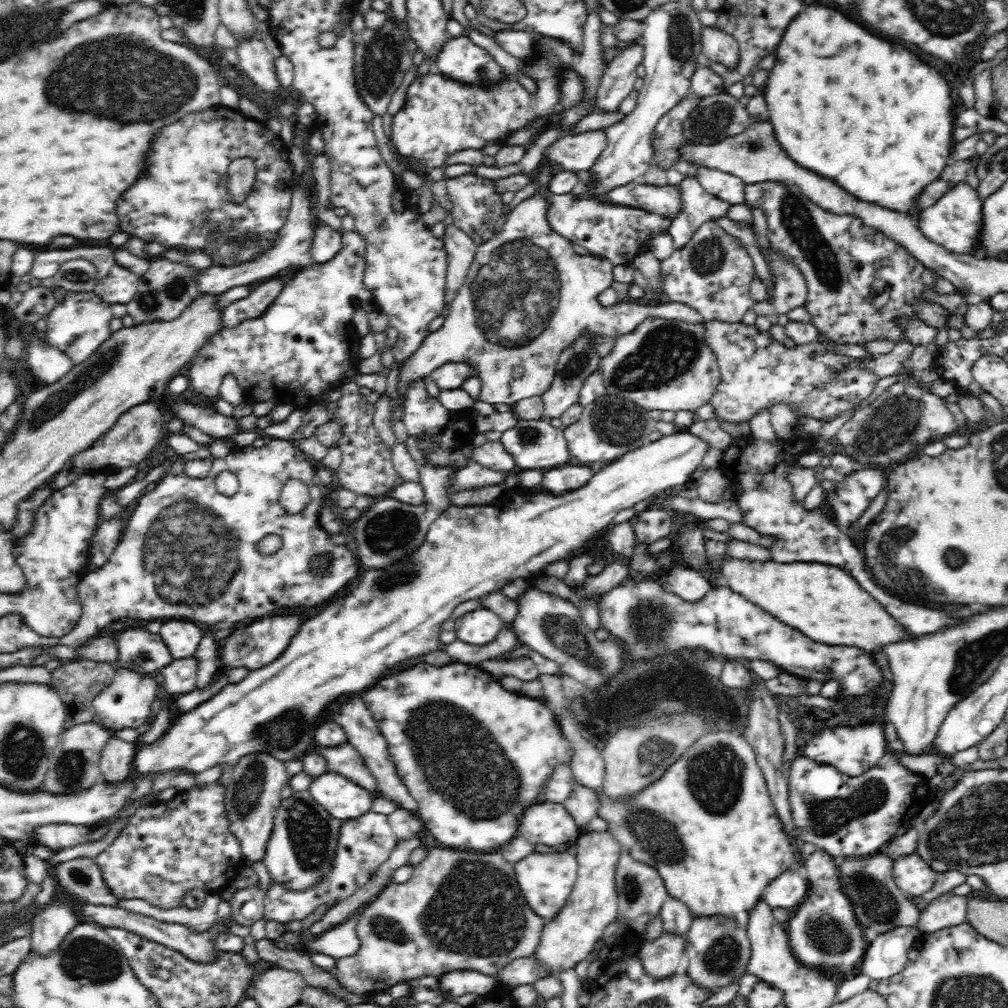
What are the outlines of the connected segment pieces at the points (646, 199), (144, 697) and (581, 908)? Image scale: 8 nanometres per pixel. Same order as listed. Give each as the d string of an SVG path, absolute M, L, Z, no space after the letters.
M619 185L603 195L596 195L599 202L616 203L639 208L666 221L674 221L682 211L682 191L678 185Z
M117 668L114 678L106 688L99 692L94 698L95 722L102 726L108 726L108 729L115 732L123 728L138 728L144 724L146 716L152 715L152 702L156 694L160 694L160 688L156 690L156 682L146 676L145 673L138 673L136 670Z
M582 831L571 846L577 860L577 879L564 908L554 920L544 926L539 944L535 949L535 960L545 966L547 975L575 968L588 957L595 942L602 938L606 926L617 920L618 891L615 886L615 870L621 854L620 844L606 831Z

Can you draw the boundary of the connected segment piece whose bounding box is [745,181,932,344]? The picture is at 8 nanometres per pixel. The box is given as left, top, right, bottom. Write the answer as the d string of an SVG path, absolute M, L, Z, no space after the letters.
M762 181L745 186L746 206L766 215L769 245L785 262L795 264L807 284L805 307L812 315L812 324L818 332L838 343L861 343L865 340L899 340L905 335L892 324L892 316L910 314L908 306L914 296L920 296L924 284L932 284L932 272L906 252L896 241L870 228L853 214L834 214L801 192L797 185L780 181Z

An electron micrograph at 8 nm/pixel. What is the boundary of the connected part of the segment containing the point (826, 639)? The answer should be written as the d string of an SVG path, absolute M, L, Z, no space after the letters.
M724 557L720 561L720 572L723 582L731 591L738 592L744 599L750 600L764 611L770 612L775 619L780 620L788 627L800 631L808 639L829 645L849 645L852 648L864 649L866 652L875 653L886 648L888 644L902 643L908 638L908 628L902 628L890 612L882 612L874 600L870 600L868 592L862 592L846 572L838 572L838 567L828 564L793 562L781 564L774 561L746 561Z

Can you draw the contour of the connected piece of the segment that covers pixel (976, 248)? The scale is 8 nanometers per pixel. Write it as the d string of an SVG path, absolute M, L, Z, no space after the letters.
M962 181L954 183L936 199L936 202L918 214L917 228L926 238L954 254L986 256L986 253L980 249L980 235L983 232L982 205L972 185Z

